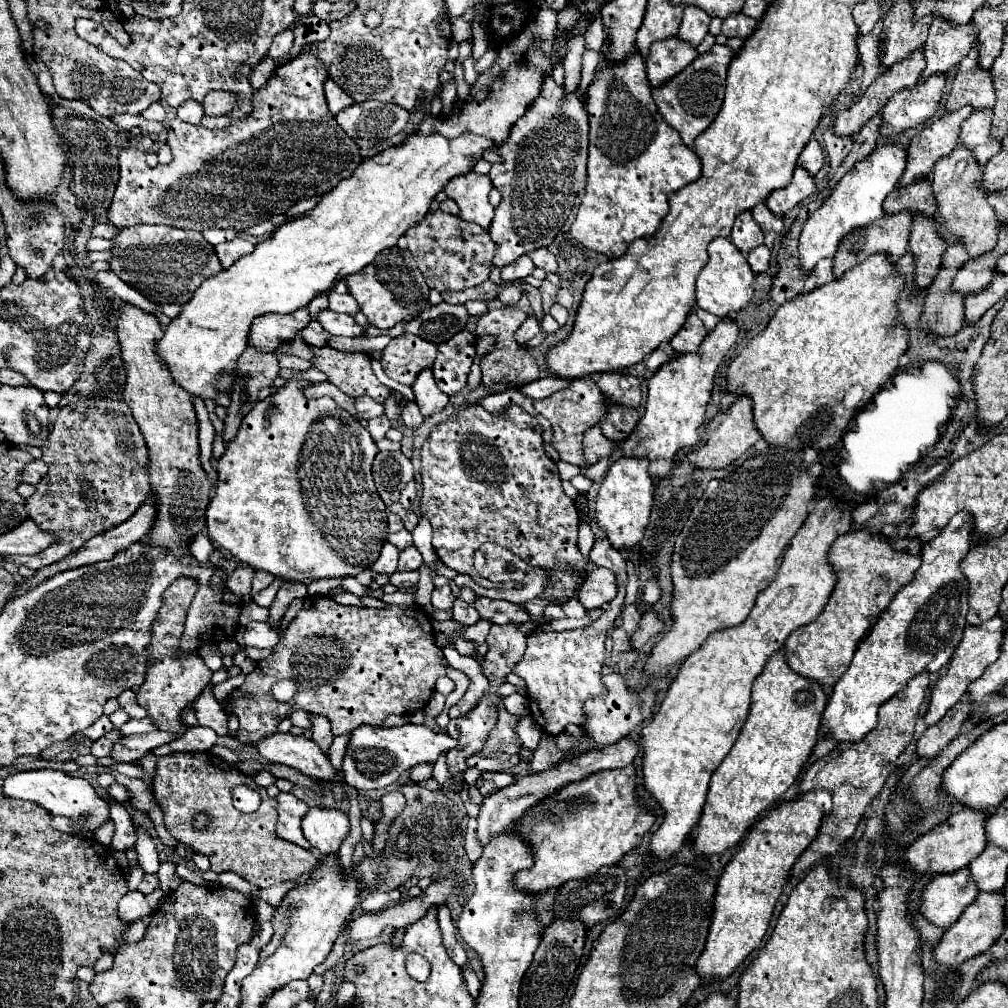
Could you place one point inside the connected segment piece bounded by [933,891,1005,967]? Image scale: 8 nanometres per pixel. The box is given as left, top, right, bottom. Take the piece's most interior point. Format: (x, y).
(983, 920)

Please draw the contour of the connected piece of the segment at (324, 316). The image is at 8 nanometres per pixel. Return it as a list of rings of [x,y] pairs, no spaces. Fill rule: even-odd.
[[[323,309],[317,313],[317,321],[321,323],[321,327],[331,333],[331,335],[345,335],[345,337],[359,337],[363,331],[361,327],[355,323],[355,319],[351,315],[343,315],[343,313],[335,313],[331,309]]]

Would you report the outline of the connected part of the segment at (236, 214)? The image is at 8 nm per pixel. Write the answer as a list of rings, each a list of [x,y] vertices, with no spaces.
[[[311,53],[297,55],[295,59],[279,65],[265,87],[253,89],[253,113],[247,121],[217,133],[205,129],[203,125],[185,123],[179,117],[173,119],[167,131],[169,147],[173,147],[171,163],[149,167],[145,161],[145,151],[139,151],[137,147],[123,149],[119,153],[121,177],[107,209],[109,223],[117,229],[131,225],[167,225],[191,231],[217,227],[235,229],[239,233],[269,221],[273,215],[285,213],[289,207],[307,197],[329,193],[339,181],[351,177],[363,159],[355,141],[343,133],[335,121],[335,115],[327,107],[323,95],[325,79],[327,67],[319,63],[317,57]]]

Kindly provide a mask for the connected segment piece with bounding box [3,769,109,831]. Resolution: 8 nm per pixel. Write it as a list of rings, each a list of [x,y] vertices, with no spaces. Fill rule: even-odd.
[[[35,769],[35,771],[19,771],[11,773],[3,779],[3,795],[13,799],[25,799],[25,801],[37,801],[43,805],[51,815],[65,815],[71,817],[81,831],[95,831],[107,817],[109,817],[109,805],[103,801],[91,783],[83,777],[73,777],[63,771],[55,769]]]

